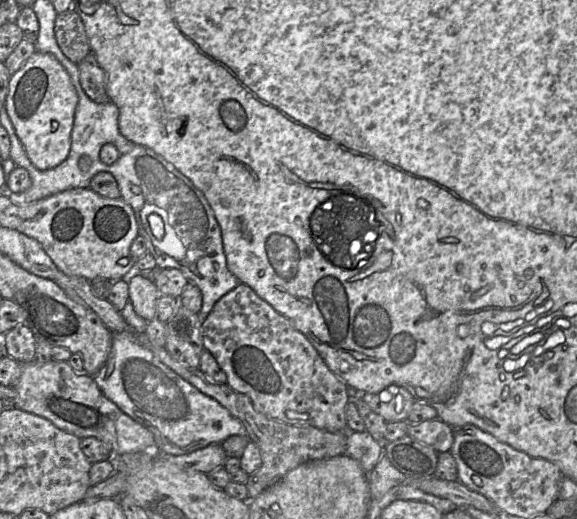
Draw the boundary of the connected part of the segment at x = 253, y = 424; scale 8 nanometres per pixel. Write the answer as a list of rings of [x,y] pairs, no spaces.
[[[151,348],[154,355],[168,368],[189,382],[201,393],[213,398],[229,413],[237,418],[246,430],[249,442],[255,443],[261,452],[262,463],[256,471],[248,476],[246,487],[249,498],[255,498],[267,487],[270,487],[290,470],[314,460],[328,459],[342,455],[347,449],[347,432],[329,432],[313,426],[290,425],[267,417],[255,410],[248,396],[236,392],[227,384],[217,384],[207,378],[199,368],[194,369],[173,359],[166,349]]]

